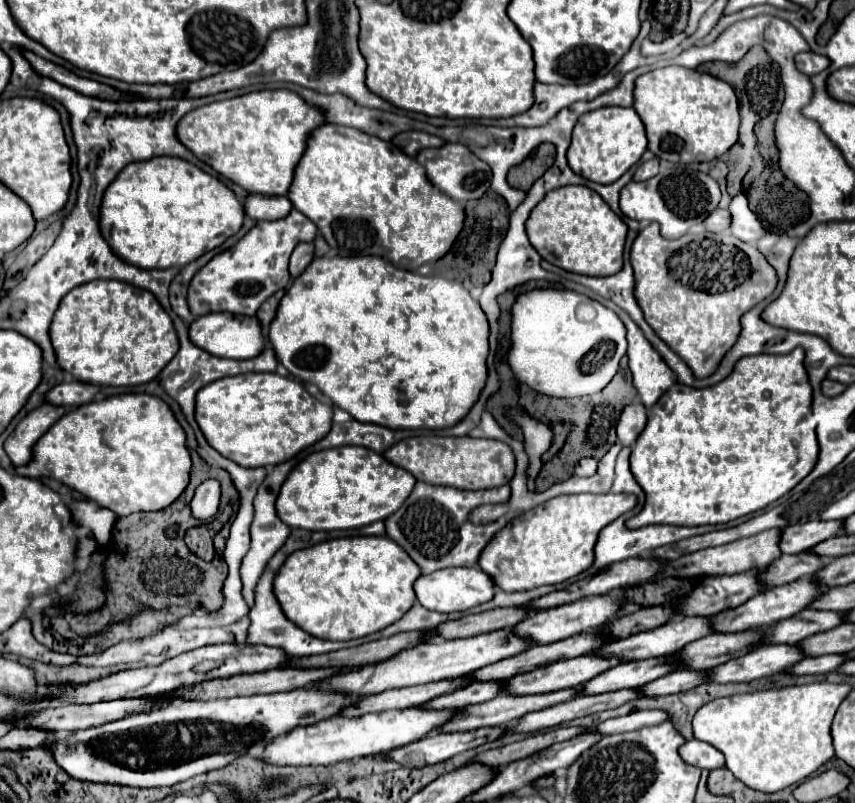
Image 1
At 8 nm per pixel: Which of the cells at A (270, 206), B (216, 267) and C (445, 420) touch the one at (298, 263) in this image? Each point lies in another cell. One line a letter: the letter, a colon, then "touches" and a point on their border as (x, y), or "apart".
A: apart
B: touches (292, 253)
C: touches (304, 269)

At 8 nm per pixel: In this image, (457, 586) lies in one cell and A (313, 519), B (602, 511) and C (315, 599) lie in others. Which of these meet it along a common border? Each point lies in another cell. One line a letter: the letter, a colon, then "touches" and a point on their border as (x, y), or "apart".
A: apart
B: touches (488, 574)
C: touches (414, 589)

